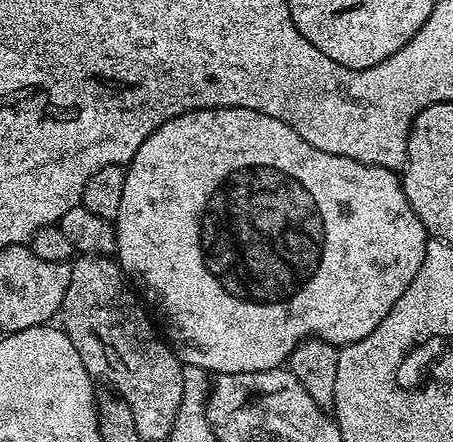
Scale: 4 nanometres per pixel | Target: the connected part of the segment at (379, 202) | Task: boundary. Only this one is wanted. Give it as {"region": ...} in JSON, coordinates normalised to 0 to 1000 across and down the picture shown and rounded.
{"region":[[[470,242],[468,247],[442,247],[439,251],[406,256],[342,292],[327,310],[327,319],[318,319],[318,328],[309,328],[309,337],[300,337],[300,355],[287,360],[276,389],[278,407],[274,410],[274,439],[265,446],[265,482],[247,498],[252,534],[256,536],[256,593],[298,643],[305,638],[322,656],[322,667],[331,674],[333,686],[329,686],[329,692],[333,697],[340,692],[366,719],[362,758],[375,783],[384,787],[384,801],[402,814],[408,828],[439,830],[475,851],[510,848],[512,844],[565,844],[567,839],[589,839],[603,830],[623,830],[638,814],[645,790],[653,790],[653,781],[669,767],[691,762],[740,781],[762,781],[795,771],[795,762],[812,762],[812,753],[821,753],[821,744],[830,744],[830,735],[839,735],[839,726],[848,726],[848,717],[857,717],[865,690],[874,690],[883,663],[892,663],[892,654],[901,654],[909,624],[923,615],[923,604],[932,597],[934,581],[940,579],[940,552],[945,548],[940,516],[932,511],[925,495],[909,491],[905,466],[892,446],[885,403],[863,380],[797,369],[777,355],[759,355],[698,337],[671,310],[662,310],[662,301],[653,301],[653,292],[645,292],[627,274],[618,274],[609,265],[592,265],[583,256],[565,256],[556,247]]]}

